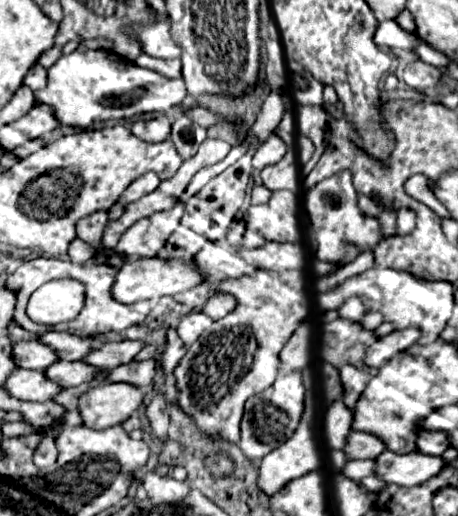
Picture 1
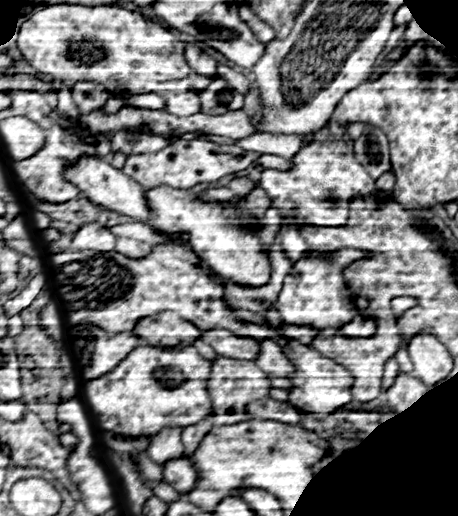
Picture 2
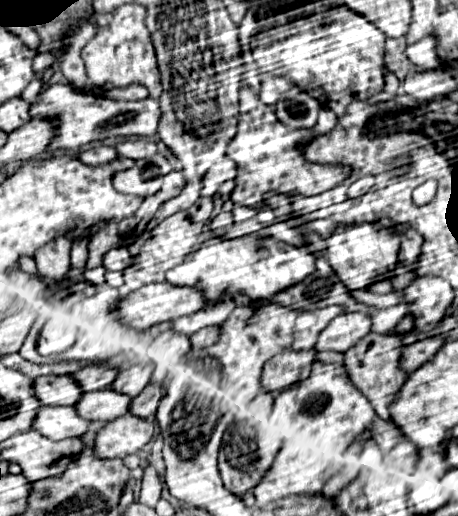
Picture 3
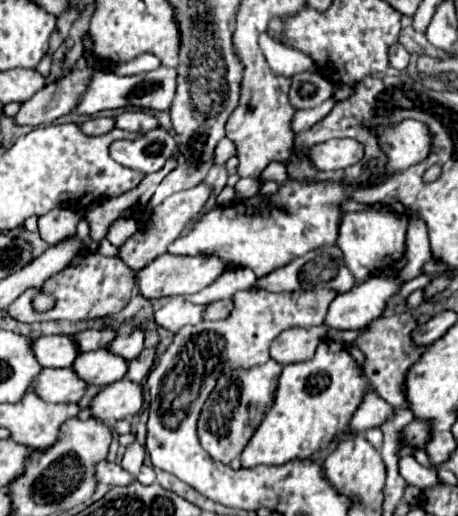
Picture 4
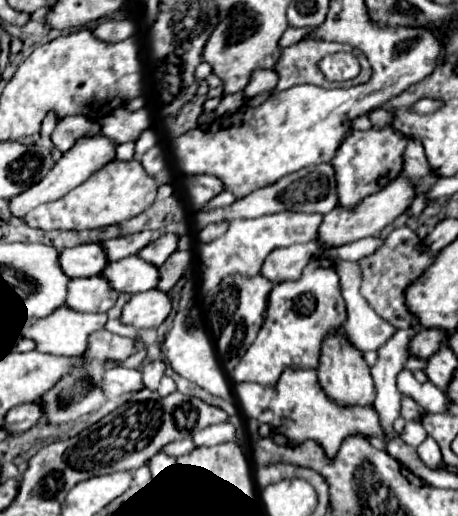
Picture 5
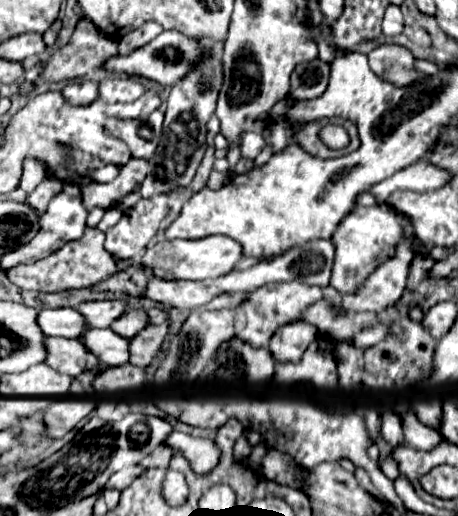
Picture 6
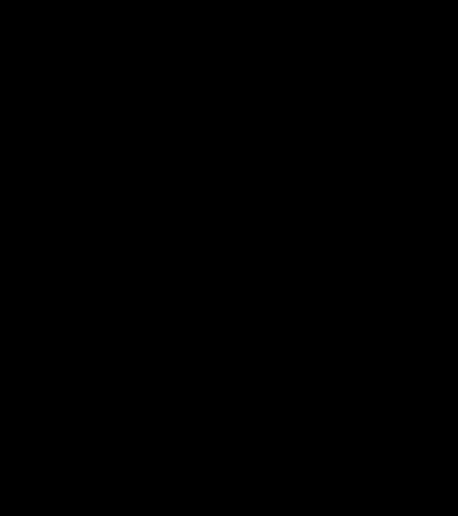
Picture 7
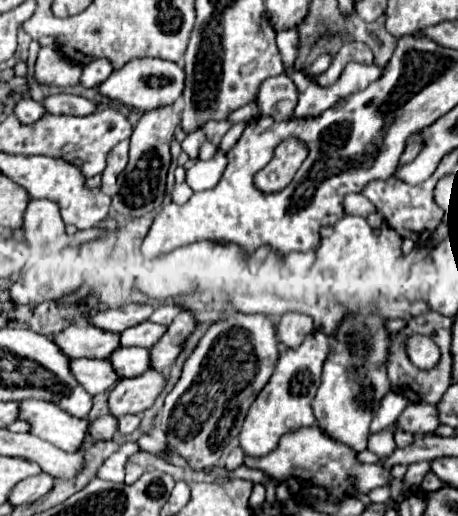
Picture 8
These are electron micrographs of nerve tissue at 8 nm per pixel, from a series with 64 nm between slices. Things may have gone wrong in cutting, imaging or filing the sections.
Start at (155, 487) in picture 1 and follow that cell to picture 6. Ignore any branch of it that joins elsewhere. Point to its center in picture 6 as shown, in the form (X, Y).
(60, 418)

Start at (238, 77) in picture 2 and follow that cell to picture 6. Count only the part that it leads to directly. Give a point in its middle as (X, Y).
(112, 91)

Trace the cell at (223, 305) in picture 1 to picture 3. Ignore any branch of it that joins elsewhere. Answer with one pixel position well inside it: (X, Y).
(207, 336)

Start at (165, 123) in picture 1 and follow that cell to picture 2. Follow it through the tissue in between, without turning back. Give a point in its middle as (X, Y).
(195, 56)

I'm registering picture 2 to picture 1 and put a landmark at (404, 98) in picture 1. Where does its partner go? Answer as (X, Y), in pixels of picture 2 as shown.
(448, 234)

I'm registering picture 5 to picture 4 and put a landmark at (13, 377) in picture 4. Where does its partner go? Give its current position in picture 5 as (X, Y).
(30, 290)

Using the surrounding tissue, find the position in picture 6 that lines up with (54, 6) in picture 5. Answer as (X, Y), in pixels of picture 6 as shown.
(33, 65)

